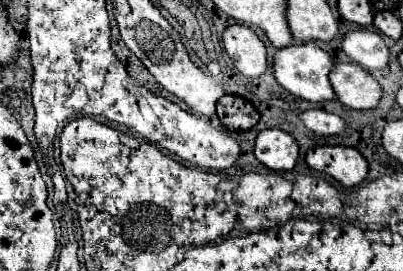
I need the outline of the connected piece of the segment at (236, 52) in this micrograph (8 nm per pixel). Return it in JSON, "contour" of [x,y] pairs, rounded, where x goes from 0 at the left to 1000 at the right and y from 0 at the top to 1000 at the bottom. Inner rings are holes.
{"contour":[[[608,89],[563,96],[553,170],[578,221],[578,244],[618,288],[648,280],[663,258],[663,185],[643,133]]]}

